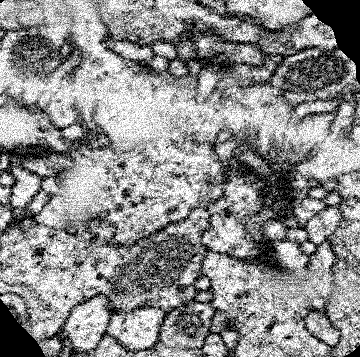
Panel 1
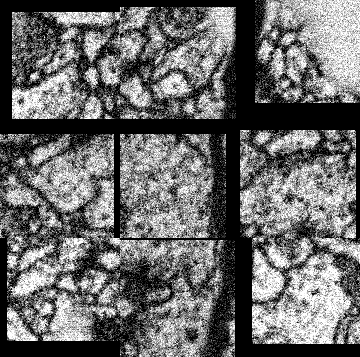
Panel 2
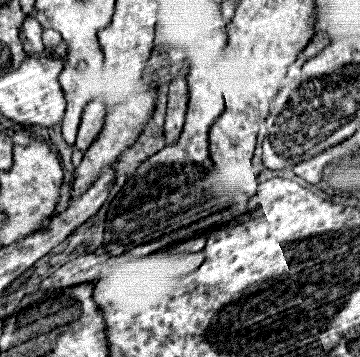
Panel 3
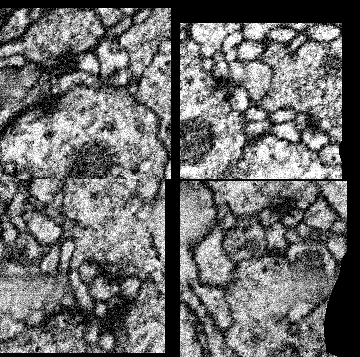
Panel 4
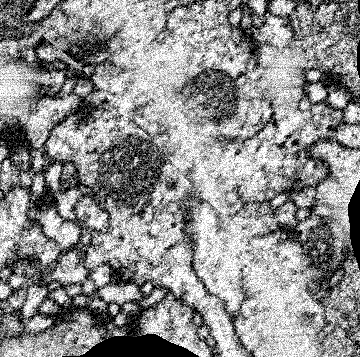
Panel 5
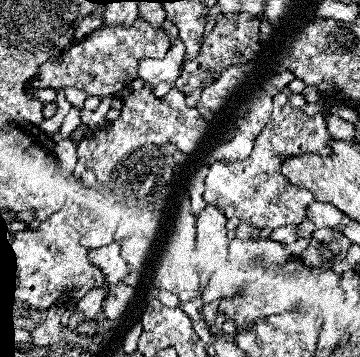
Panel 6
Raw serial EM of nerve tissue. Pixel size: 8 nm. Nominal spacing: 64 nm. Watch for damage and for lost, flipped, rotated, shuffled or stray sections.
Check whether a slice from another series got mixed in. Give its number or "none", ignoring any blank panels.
3

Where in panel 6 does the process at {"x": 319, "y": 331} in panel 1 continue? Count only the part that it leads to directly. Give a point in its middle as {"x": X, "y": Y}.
{"x": 338, "y": 129}

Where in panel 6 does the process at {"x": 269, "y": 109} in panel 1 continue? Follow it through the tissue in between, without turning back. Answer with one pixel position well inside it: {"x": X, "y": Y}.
{"x": 236, "y": 37}

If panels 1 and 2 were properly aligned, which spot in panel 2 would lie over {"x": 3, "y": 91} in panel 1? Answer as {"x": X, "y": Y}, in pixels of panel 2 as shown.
{"x": 20, "y": 250}

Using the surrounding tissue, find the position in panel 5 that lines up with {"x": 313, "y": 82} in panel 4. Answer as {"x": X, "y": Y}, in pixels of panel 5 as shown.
{"x": 334, "y": 40}

